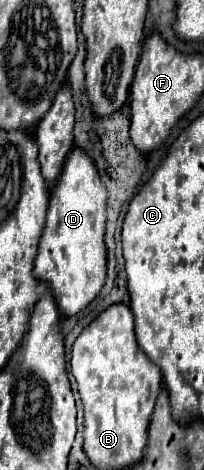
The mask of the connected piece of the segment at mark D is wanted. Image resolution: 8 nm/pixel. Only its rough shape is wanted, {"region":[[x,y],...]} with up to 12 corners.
{"region":[[79,148],[51,190],[33,274],[65,316],[101,292],[107,192]]}

